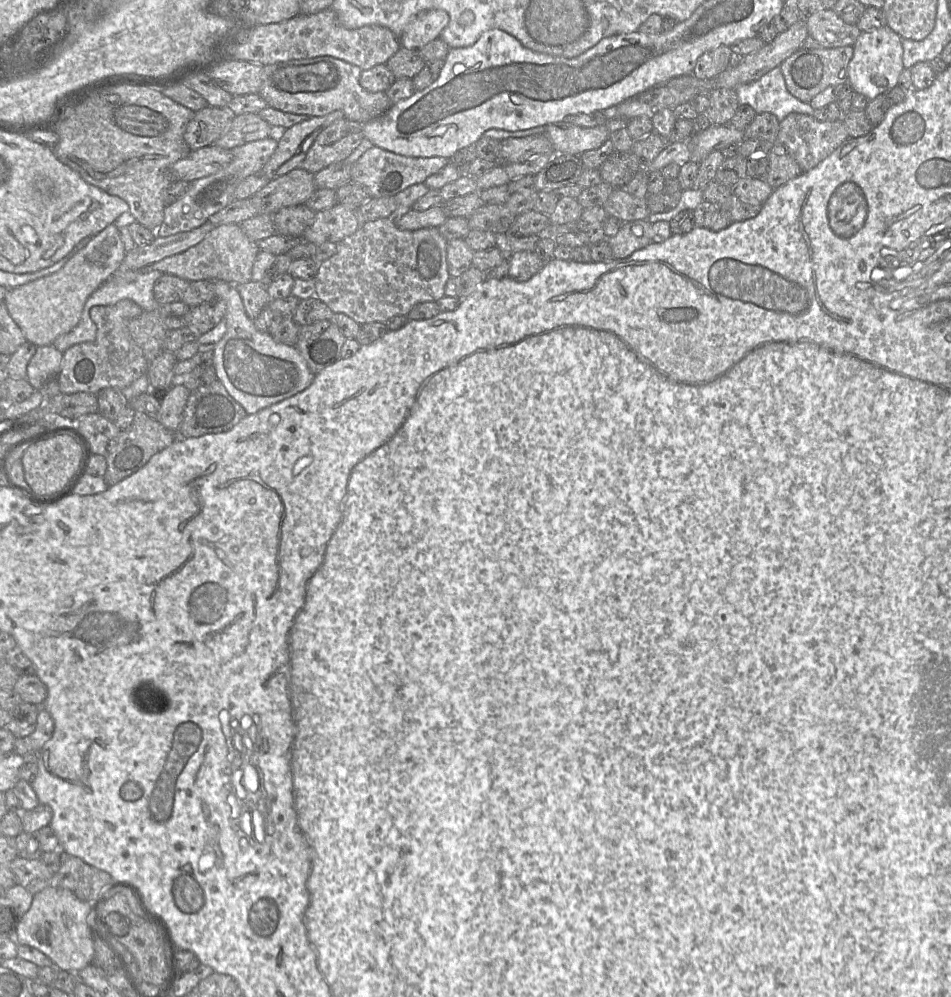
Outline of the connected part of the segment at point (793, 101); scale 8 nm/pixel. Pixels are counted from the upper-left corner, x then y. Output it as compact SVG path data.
M780 66L736 89L739 104L751 106L757 114L772 113L779 121L790 113L813 115L815 109L794 97L786 88Z

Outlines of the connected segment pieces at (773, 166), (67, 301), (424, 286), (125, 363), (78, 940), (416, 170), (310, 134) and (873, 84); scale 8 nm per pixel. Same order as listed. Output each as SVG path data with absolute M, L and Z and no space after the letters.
M774 143L768 158L769 171L764 181L773 189L779 188L802 173L798 163L780 143Z
M110 224L59 271L8 290L4 303L9 315L19 326L26 341L35 346L52 345L78 323L88 297L106 282L120 267L125 249L115 224Z
M394 218L363 223L354 234L340 241L337 252L320 265L314 278L315 297L335 314L345 314L360 325L371 322L386 323L395 316L407 316L419 303L437 302L445 296L445 285L450 278L447 262L448 241L438 228L402 230L396 225Z
M127 299L112 306L92 307L90 317L96 326L96 339L93 342L75 344L63 352L57 375L60 391L64 394L97 394L104 388L122 390L147 374L149 362L128 332L129 321L140 316L142 311L135 302Z
M49 885L33 895L29 910L17 924L15 942L39 950L57 969L78 973L92 964L94 957L93 932L89 922L90 905L67 889Z
M373 146L353 164L351 181L362 185L370 198L394 197L412 185L424 183L448 162L444 157L407 157Z
M335 111L325 116L310 117L306 121L277 133L277 148L263 166L261 173L269 180L273 180L300 168L320 132L343 118L345 117L341 111Z
M887 26L869 30L862 32L853 45L853 56L848 65L848 84L854 92L863 94L870 101L897 86L903 69L902 38Z

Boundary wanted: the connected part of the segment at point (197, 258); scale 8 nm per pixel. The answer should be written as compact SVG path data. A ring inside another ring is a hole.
M238 224L216 226L206 237L186 251L142 268L142 272L159 271L193 281L224 281L232 285L252 281L252 268L260 252L258 243L249 239Z

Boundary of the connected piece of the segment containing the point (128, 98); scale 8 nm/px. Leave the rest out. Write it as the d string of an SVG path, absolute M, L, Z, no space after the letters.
M110 87L61 109L52 130L59 136L53 152L87 183L124 200L135 222L156 232L164 219L164 195L172 184L168 170L191 153L184 133L194 115L158 89Z

